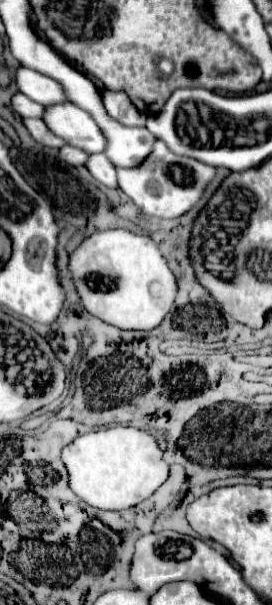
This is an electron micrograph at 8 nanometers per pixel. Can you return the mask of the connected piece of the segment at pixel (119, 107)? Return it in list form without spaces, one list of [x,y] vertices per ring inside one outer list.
[[[105,90],[103,96],[103,106],[105,110],[111,114],[111,118],[115,118],[117,122],[125,124],[125,126],[145,126],[147,116],[143,116],[133,102],[129,100],[129,96],[125,92],[113,92],[113,90]]]

